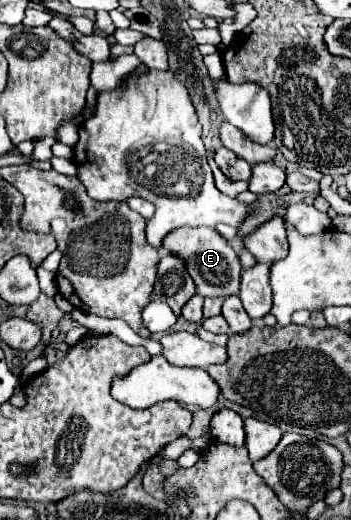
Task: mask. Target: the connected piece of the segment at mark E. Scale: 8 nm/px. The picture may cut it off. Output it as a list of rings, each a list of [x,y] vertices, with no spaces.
[[[182,227],[176,229],[172,233],[168,233],[162,239],[162,247],[160,251],[168,251],[176,257],[180,257],[186,265],[188,275],[194,279],[198,295],[202,297],[228,297],[238,293],[238,285],[240,285],[240,261],[236,251],[230,247],[230,243],[218,235],[216,229],[212,227]]]

